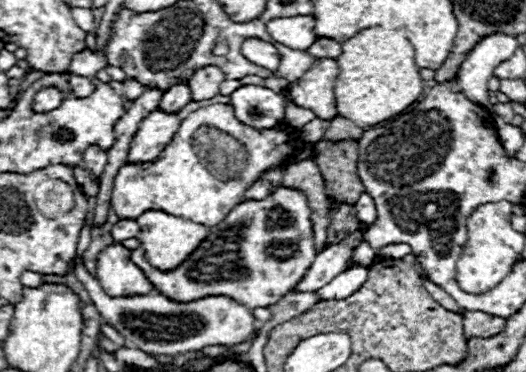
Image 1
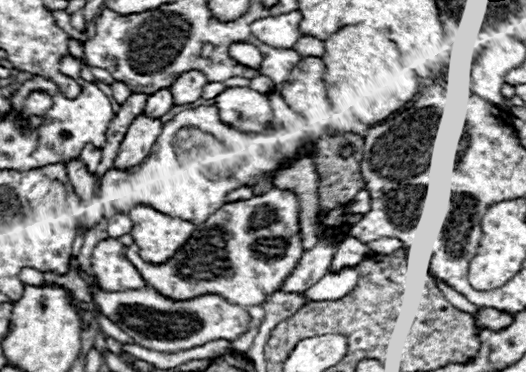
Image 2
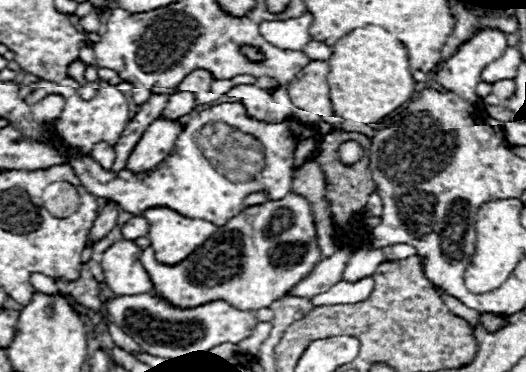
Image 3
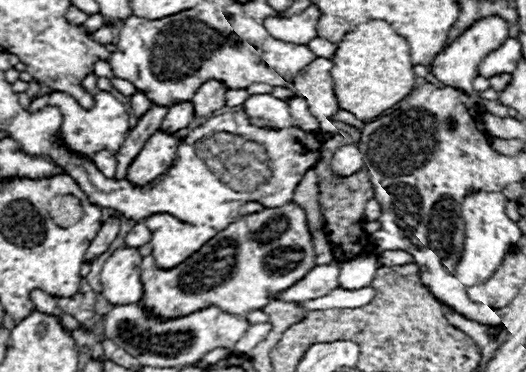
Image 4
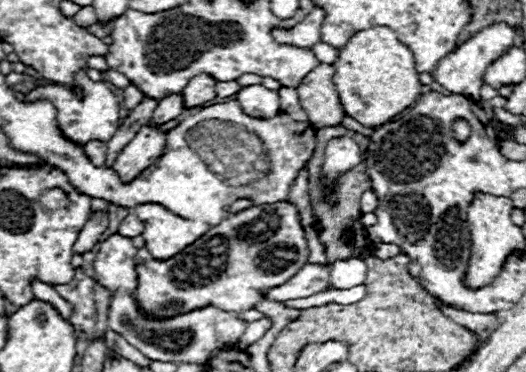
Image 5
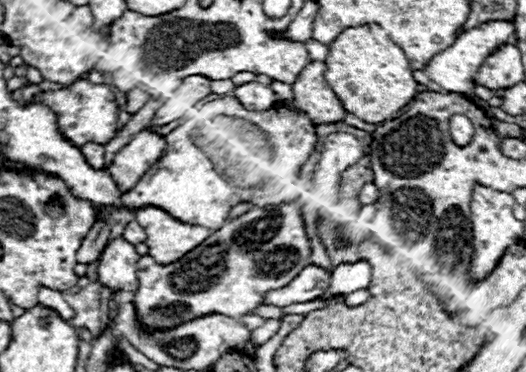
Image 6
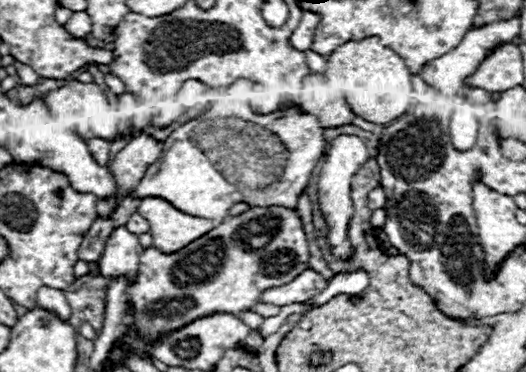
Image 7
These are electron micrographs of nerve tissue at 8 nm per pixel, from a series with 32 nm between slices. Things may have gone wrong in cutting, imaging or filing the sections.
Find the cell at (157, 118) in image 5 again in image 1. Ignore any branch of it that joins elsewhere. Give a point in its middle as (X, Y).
(179, 96)

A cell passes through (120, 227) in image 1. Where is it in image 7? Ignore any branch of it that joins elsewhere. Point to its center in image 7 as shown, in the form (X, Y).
(137, 224)

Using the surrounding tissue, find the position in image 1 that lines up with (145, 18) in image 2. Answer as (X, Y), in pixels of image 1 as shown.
(161, 16)

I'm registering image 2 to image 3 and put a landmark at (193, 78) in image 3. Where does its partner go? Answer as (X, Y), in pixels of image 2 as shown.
(185, 81)

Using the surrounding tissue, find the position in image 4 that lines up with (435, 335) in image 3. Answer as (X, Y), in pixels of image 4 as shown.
(436, 345)

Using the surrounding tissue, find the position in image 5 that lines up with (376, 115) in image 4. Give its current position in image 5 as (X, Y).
(382, 122)

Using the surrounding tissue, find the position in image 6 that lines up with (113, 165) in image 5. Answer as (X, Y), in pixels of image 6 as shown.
(112, 168)

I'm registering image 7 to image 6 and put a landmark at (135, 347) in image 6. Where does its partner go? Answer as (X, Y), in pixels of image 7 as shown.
(138, 345)

